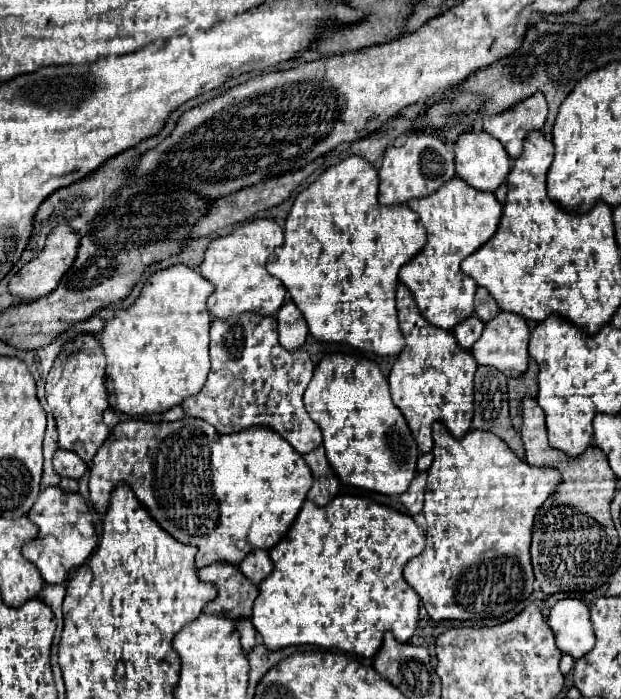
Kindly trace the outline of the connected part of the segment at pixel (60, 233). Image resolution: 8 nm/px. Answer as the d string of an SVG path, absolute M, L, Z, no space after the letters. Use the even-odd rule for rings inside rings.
M58 225L46 241L46 247L30 261L26 263L18 275L14 275L14 279L10 281L10 291L14 295L18 295L24 301L36 301L44 295L48 295L50 291L54 291L54 287L60 283L62 275L72 267L74 259L76 259L76 251L78 251L78 231L74 231L68 225Z

